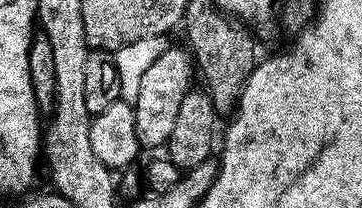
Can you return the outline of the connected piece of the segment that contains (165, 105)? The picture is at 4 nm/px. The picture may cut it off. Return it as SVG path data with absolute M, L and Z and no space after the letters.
M167 45L164 53L160 53L160 57L156 57L156 61L152 61L152 66L145 71L144 78L140 81L140 93L132 106L136 117L136 137L143 148L165 148L169 144L172 129L176 129L176 113L180 113L180 101L184 101L184 97L192 89L193 83L190 82L196 79L196 64L193 54L185 46L182 47Z

